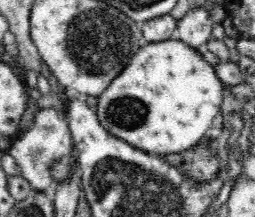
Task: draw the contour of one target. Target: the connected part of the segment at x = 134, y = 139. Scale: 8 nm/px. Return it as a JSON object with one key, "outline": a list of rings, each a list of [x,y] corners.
{"outline":[[[158,16],[139,23],[146,42],[98,96],[96,113],[113,136],[152,155],[181,152],[197,144],[213,126],[223,102],[223,82],[200,52],[176,37],[177,20]]]}

